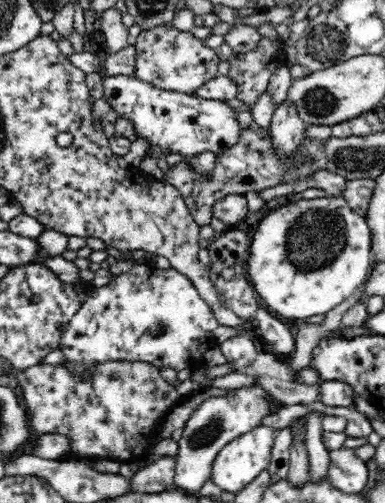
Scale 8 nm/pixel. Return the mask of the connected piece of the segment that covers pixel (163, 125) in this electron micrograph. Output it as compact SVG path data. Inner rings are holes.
M135 75L103 76L103 96L117 118L130 120L134 135L149 144L145 155L156 160L161 156L178 153L196 157L204 152L214 155L237 144L242 131L236 110L226 101L204 99L193 94L160 89L138 79Z

